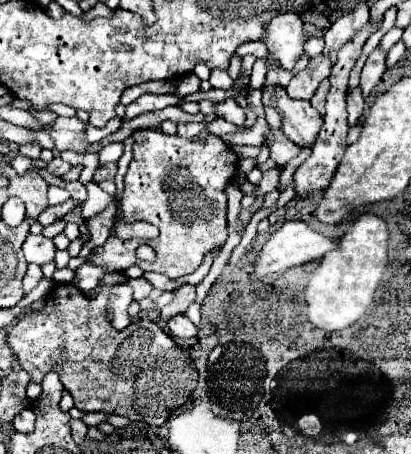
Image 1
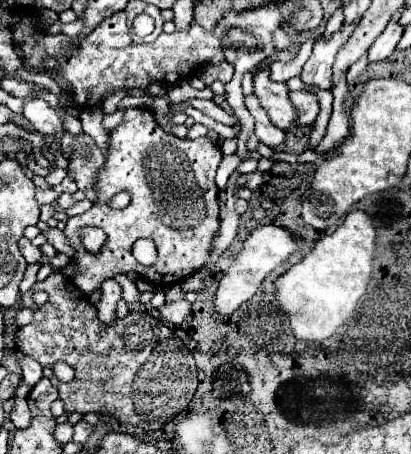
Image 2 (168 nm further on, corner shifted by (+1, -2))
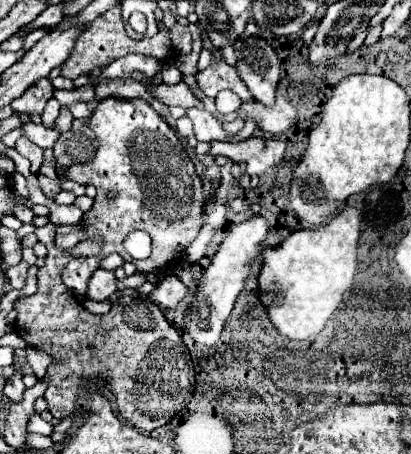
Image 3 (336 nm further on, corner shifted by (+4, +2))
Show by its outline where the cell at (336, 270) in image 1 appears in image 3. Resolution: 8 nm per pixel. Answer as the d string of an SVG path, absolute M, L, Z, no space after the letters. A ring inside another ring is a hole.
M346 207L328 225L296 231L278 249L262 253L264 265L258 275L260 301L268 309L278 333L292 341L306 341L322 329L328 329L328 317L338 313L344 294L352 289L358 267L358 239L360 213L354 207Z

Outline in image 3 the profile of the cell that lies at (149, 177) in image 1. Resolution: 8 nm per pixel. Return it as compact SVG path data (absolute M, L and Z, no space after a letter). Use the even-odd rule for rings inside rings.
M108 97L98 103L86 125L96 133L100 147L92 161L68 167L68 179L82 185L94 185L98 195L92 209L84 213L80 221L82 229L70 235L56 235L56 247L68 251L82 241L82 237L92 237L94 233L102 235L104 245L98 257L72 259L64 267L62 281L74 295L86 295L88 279L110 253L122 255L122 259L134 263L140 273L174 267L186 247L200 233L206 203L202 179L196 175L188 151L170 125L144 99ZM108 191L116 191L114 201L106 199ZM134 229L142 229L152 237L152 255L144 261L132 259L122 247L124 237Z

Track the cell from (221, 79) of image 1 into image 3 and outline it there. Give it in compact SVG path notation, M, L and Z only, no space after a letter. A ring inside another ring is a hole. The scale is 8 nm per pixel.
M220 91L220 93L216 95L216 107L218 107L218 111L224 113L224 115L236 111L240 105L242 105L242 101L240 101L232 91Z

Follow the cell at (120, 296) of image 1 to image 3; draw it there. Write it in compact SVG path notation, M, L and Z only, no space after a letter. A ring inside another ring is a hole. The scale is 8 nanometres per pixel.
M96 269L96 273L88 283L86 297L92 301L106 301L114 293L116 293L116 275L106 269Z

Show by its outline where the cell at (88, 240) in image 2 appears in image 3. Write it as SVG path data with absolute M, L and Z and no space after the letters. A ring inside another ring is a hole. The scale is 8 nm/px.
M48 223L46 227L40 227L34 231L40 243L48 247L46 255L46 265L40 267L38 271L38 291L30 297L18 297L14 303L14 309L18 311L16 317L16 333L34 349L48 353L54 357L54 363L48 367L44 381L48 385L44 399L48 401L48 409L56 419L64 419L68 415L76 413L76 401L78 393L86 389L86 383L104 383L110 387L112 395L116 397L118 413L134 427L138 429L156 429L166 425L172 417L176 417L194 397L194 387L196 387L196 371L202 361L194 361L192 353L188 351L184 339L176 331L174 325L168 323L168 319L163 312L152 305L148 297L120 297L112 303L112 311L106 315L92 315L82 307L82 303L74 297L74 293L62 283L62 269L72 257L97 256L102 247L100 241L96 239L84 239L80 241L70 253L62 251L54 245L54 235L56 227Z

